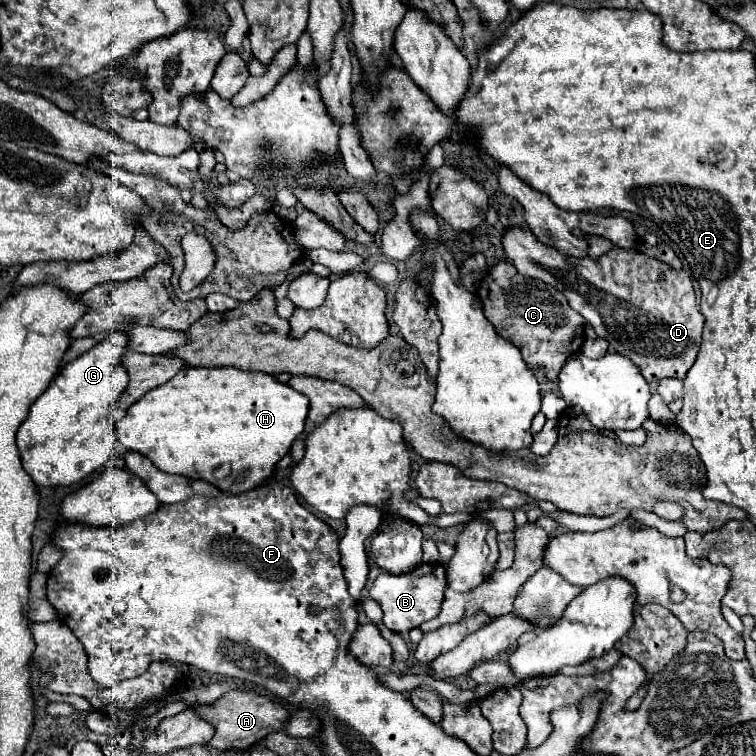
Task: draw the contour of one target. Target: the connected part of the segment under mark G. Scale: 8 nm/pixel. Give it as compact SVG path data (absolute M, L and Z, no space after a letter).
M111 332L89 352L67 362L51 386L33 402L29 416L19 426L17 446L23 468L37 486L81 482L114 458L117 436L111 412L129 384L127 370L123 370L127 342L125 332Z

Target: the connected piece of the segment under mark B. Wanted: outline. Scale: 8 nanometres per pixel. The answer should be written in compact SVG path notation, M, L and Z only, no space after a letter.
M421 564L419 568L411 570L411 574L387 574L381 572L371 588L371 598L383 610L383 622L389 630L401 634L417 628L421 622L431 620L439 614L443 594L447 588L445 580L445 566L443 564Z

